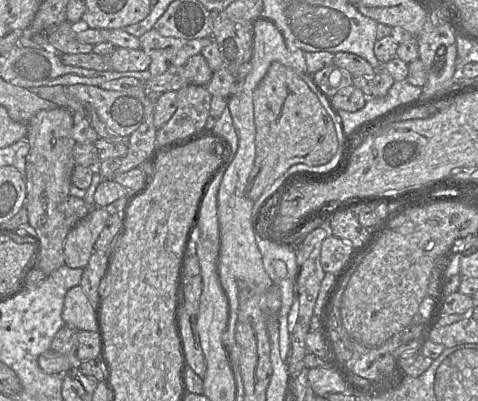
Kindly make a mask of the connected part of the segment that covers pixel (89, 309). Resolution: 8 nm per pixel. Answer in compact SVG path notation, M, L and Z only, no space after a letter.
M81 285L74 286L67 292L62 318L67 326L79 331L95 331L94 307Z

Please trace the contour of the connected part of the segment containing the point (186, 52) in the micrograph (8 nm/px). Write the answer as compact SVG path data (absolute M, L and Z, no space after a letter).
M155 28L139 37L141 48L151 58L152 76L163 74L170 66L184 66L188 59L201 53L211 38L184 39L162 36Z

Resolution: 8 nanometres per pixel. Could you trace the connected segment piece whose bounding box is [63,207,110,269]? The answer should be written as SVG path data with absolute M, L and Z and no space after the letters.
M95 207L68 232L64 243L65 265L84 269L93 254L94 245L105 227L109 211L104 207Z

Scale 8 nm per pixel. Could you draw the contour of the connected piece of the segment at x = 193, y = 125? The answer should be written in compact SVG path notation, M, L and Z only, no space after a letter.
M190 82L178 90L175 113L158 129L157 151L181 144L205 132L211 97L207 87Z

